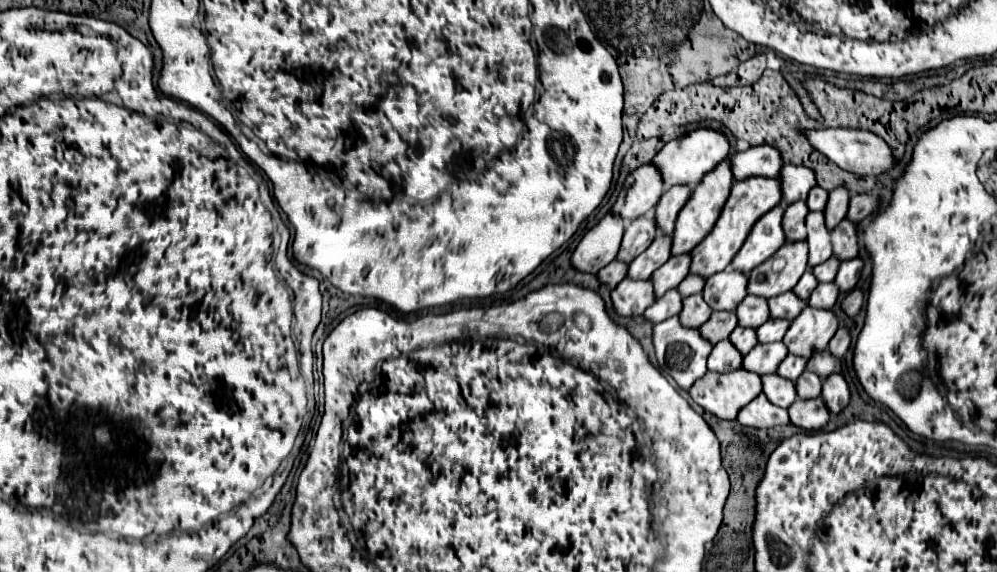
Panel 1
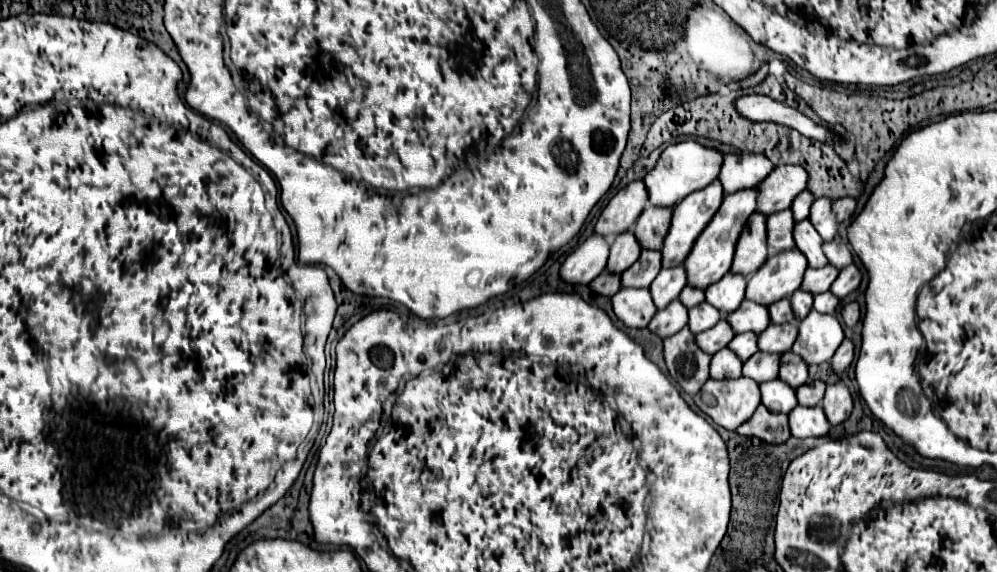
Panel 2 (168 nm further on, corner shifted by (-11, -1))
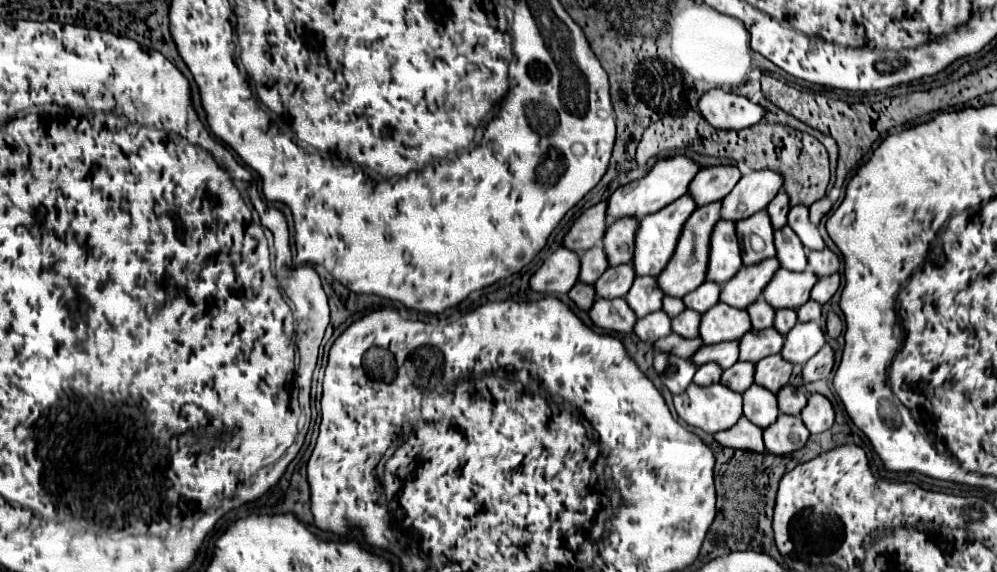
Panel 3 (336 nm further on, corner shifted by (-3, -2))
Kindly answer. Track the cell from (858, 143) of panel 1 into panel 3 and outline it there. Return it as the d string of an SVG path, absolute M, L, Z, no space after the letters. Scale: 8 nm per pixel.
M712 89L700 99L700 113L712 127L718 129L746 129L766 117L766 109L750 101L744 95L724 93L722 89Z

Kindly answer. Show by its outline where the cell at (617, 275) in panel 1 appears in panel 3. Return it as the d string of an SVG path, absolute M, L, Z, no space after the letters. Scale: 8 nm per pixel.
M576 283L568 295L584 311L588 311L596 301L596 289L594 285L588 285L588 283Z

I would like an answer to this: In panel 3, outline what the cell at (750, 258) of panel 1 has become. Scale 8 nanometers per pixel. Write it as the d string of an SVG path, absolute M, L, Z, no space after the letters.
M720 219L712 231L712 259L708 263L708 281L726 283L742 267L742 253L736 239L736 223Z

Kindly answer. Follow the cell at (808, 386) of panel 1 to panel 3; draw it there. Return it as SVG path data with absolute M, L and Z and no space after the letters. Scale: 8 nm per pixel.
M786 385L778 391L778 407L780 413L788 413L788 415L800 415L800 411L806 405L806 393L800 387L794 385Z

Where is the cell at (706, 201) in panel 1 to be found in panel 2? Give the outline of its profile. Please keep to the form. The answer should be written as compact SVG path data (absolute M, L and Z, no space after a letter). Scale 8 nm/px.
M716 180L716 182L708 184L704 190L696 190L696 194L688 194L688 198L680 200L674 206L674 210L672 210L672 222L670 222L668 234L666 234L662 250L660 250L662 252L662 268L674 268L674 266L680 266L684 262L684 258L690 254L696 238L700 236L700 232L712 220L712 216L716 214L716 210L720 208L722 198L724 198L722 186Z

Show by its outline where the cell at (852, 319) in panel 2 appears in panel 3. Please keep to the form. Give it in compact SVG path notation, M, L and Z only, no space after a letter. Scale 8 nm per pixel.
M830 311L828 313L828 321L826 321L826 333L828 333L828 337L838 337L840 333L842 333L842 319L840 319L840 315L836 315L834 311Z

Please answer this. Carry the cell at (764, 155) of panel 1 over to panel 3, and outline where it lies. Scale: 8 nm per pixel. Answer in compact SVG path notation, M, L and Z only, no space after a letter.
M734 165L706 167L696 175L688 193L696 197L696 205L708 205L712 201L722 201L734 189L740 177L742 177L742 171Z

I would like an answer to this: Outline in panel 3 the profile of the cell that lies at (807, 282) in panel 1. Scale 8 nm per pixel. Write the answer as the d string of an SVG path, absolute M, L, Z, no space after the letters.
M778 309L778 311L776 311L774 327L776 327L782 335L786 335L786 333L796 325L796 321L798 321L798 315L796 315L794 309Z

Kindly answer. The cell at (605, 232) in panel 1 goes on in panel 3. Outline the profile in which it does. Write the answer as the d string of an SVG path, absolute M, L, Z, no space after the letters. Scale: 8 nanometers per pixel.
M570 249L554 251L532 275L530 287L540 293L568 293L580 277L580 255Z

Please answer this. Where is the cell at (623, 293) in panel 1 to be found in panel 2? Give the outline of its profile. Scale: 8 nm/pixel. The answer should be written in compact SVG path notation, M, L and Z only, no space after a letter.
M620 288L610 298L610 302L616 318L622 320L628 328L646 328L656 312L656 306L648 290Z

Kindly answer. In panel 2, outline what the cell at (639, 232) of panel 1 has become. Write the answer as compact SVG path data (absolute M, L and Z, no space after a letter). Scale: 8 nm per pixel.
M624 232L624 234L616 236L616 240L610 246L606 270L612 274L622 274L622 270L630 268L638 256L640 256L640 246L638 246L634 234Z

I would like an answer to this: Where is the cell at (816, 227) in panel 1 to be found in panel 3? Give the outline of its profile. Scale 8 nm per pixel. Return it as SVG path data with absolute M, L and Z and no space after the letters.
M782 227L780 231L774 231L774 243L776 243L776 257L780 261L780 267L788 271L804 271L808 265L806 259L806 247L802 241L794 235L792 227Z

